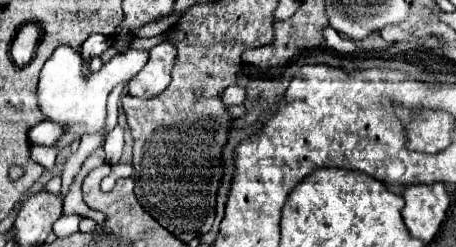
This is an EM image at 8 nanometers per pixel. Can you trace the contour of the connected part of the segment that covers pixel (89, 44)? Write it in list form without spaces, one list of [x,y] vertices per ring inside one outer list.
[[[101,34],[90,36],[82,45],[82,57],[84,58],[84,74],[88,73],[90,61],[94,56],[100,56],[109,48],[108,38]]]

